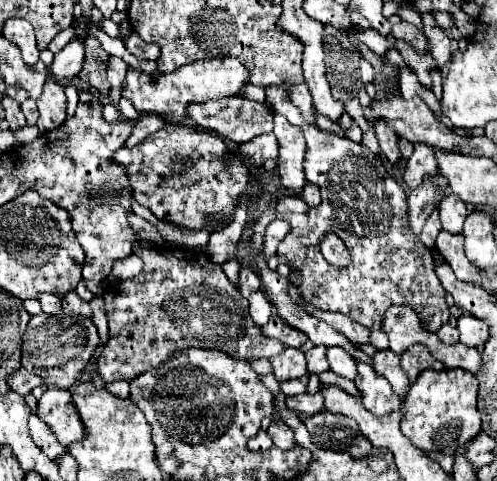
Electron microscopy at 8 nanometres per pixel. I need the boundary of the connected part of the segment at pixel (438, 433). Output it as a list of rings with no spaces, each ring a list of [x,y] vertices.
[[[423,370],[403,400],[401,432],[423,452],[461,454],[463,446],[481,432],[477,412],[477,378],[467,370]]]

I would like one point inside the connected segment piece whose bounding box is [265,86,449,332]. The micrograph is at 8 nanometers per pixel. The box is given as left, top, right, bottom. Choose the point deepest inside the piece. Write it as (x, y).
(368, 211)

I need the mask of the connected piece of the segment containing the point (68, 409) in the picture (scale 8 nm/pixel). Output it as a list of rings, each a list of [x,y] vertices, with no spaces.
[[[47,388],[37,400],[37,416],[53,430],[63,446],[69,446],[85,436],[81,418],[73,408],[69,390]]]

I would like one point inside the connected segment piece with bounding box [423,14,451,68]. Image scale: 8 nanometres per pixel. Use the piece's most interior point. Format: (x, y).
(440, 50)

